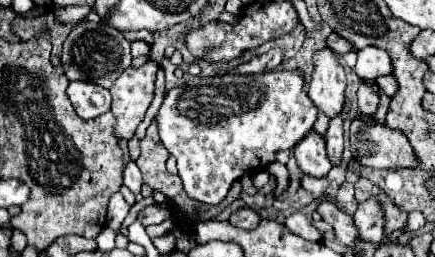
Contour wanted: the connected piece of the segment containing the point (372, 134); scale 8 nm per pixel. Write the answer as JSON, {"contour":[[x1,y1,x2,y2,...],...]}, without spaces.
{"contour":[[358,118,350,126,352,156,362,166,372,168,410,168,418,166,418,156,400,130,388,126,366,126]]}

